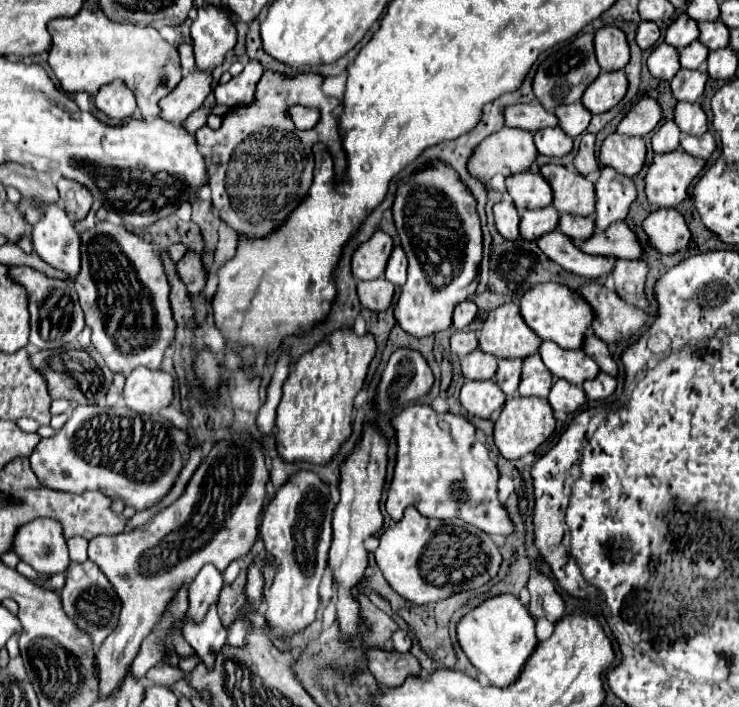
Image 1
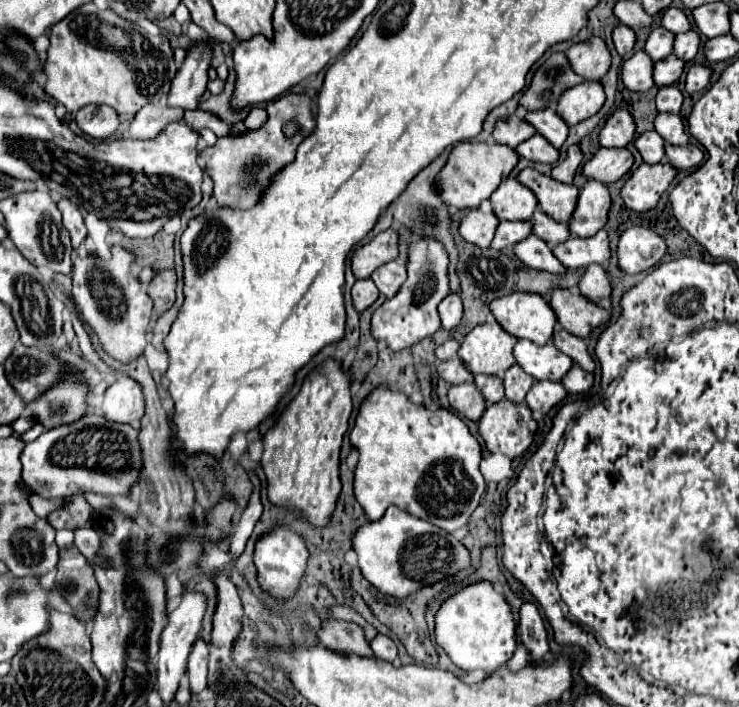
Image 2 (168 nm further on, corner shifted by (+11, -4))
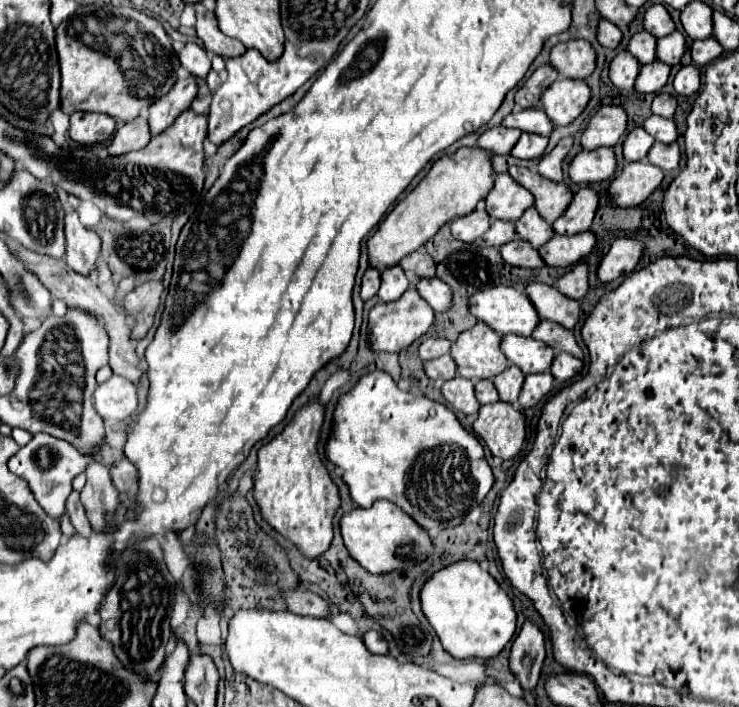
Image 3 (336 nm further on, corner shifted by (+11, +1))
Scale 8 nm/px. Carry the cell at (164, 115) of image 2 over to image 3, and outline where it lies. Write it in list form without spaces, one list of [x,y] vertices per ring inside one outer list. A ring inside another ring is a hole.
[[[137,116],[135,120],[119,126],[109,144],[109,154],[119,156],[131,150],[141,150],[149,140],[149,124],[145,124],[145,116]]]

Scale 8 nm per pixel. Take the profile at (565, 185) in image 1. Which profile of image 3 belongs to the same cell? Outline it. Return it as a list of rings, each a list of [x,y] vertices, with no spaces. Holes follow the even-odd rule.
[[[511,166],[509,174],[535,196],[535,208],[549,224],[553,224],[553,220],[565,212],[567,204],[573,198],[573,192],[567,184],[545,180],[541,174],[531,172],[529,168]]]

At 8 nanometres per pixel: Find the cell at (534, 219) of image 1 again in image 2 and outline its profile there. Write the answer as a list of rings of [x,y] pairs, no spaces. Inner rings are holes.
[[[501,221],[497,225],[491,247],[493,249],[505,249],[505,247],[511,247],[511,245],[523,241],[527,235],[531,235],[529,221],[519,221],[519,223],[517,221]]]

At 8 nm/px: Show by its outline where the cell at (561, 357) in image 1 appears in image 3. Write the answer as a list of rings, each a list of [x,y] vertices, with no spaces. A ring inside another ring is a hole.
[[[503,336],[501,348],[503,354],[509,358],[509,362],[517,364],[523,370],[523,374],[547,372],[555,358],[553,348],[541,344],[541,340],[525,336]]]

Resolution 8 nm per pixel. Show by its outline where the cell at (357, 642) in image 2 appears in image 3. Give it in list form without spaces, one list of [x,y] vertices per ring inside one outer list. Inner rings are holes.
[[[311,590],[289,592],[287,604],[289,604],[289,610],[297,616],[311,616],[311,618],[329,618],[331,616],[329,602]]]

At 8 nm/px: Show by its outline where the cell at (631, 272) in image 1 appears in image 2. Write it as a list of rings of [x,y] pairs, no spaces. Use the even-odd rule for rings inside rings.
[[[587,265],[579,281],[579,293],[603,309],[611,309],[611,285],[601,265]]]

